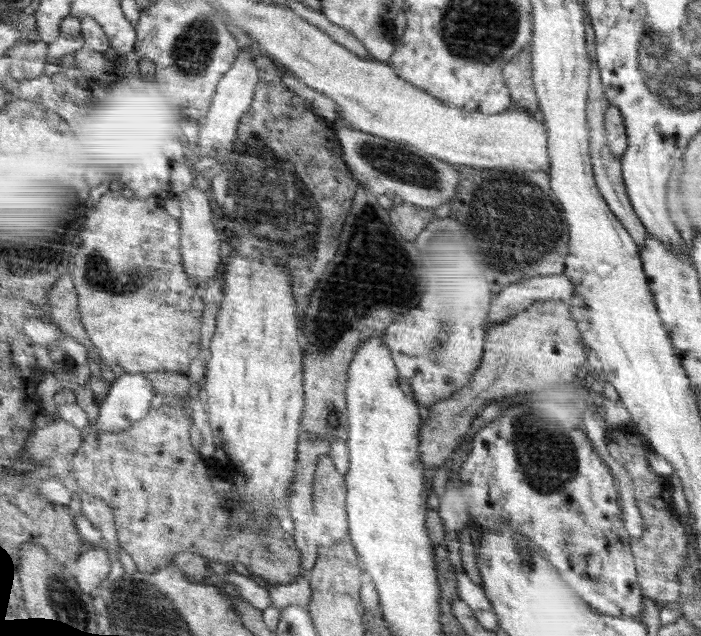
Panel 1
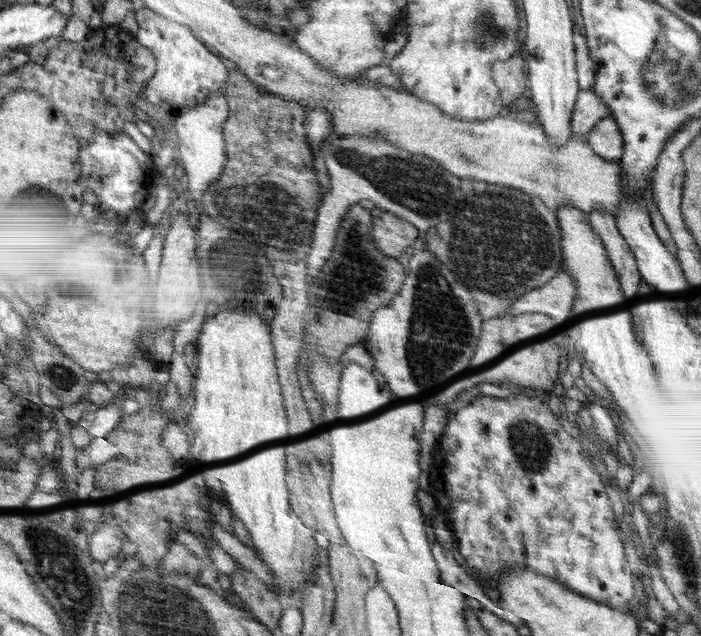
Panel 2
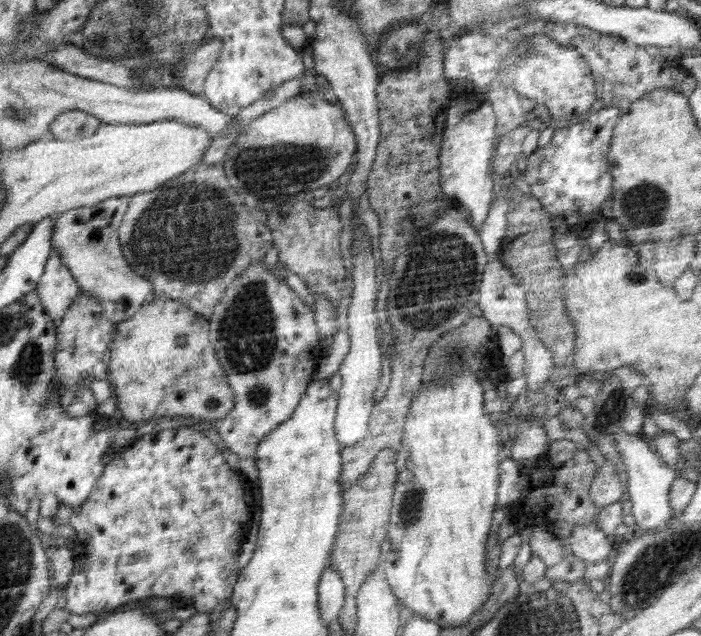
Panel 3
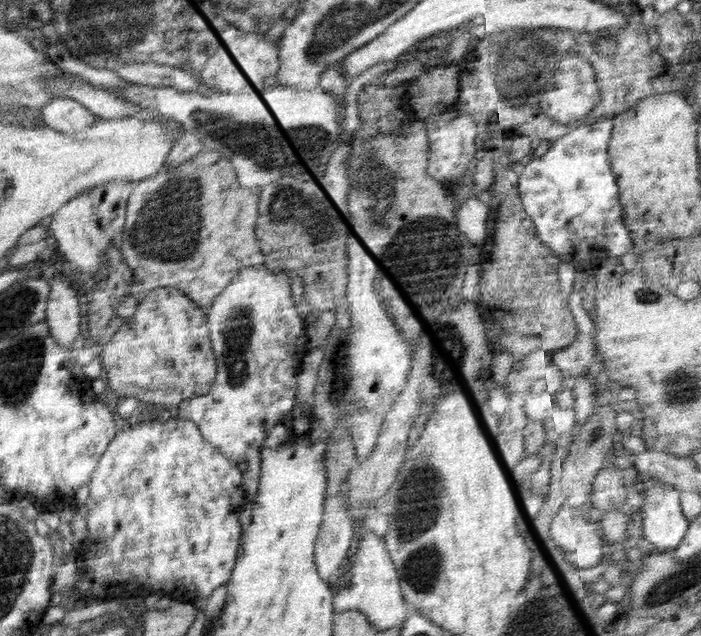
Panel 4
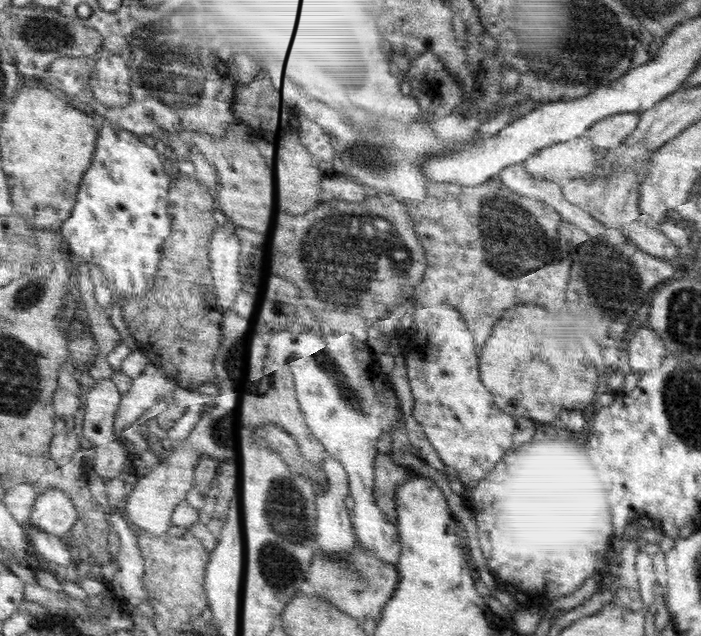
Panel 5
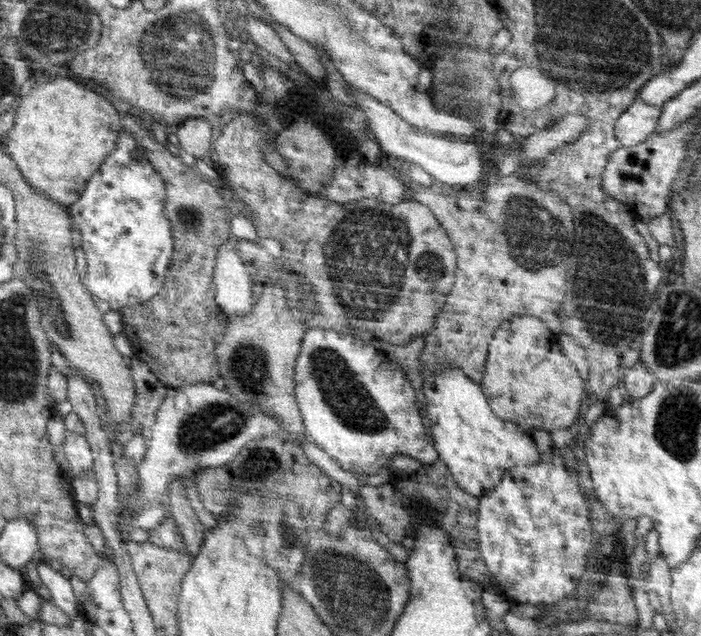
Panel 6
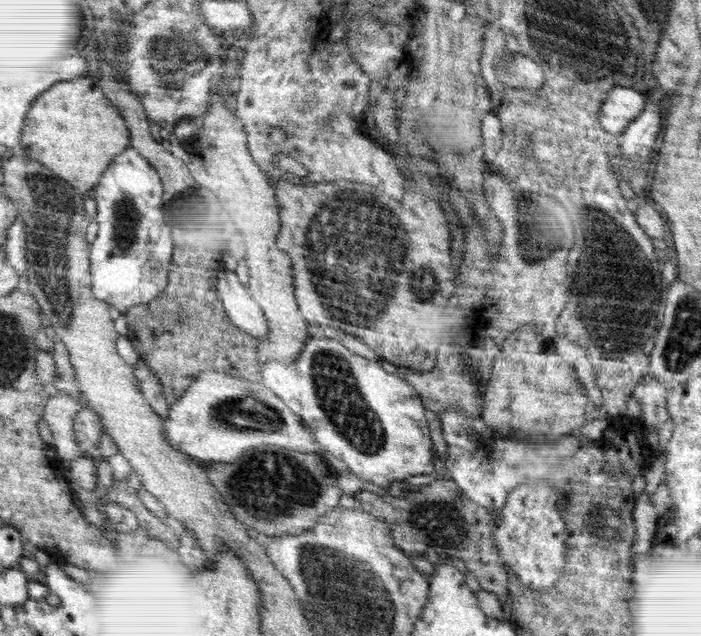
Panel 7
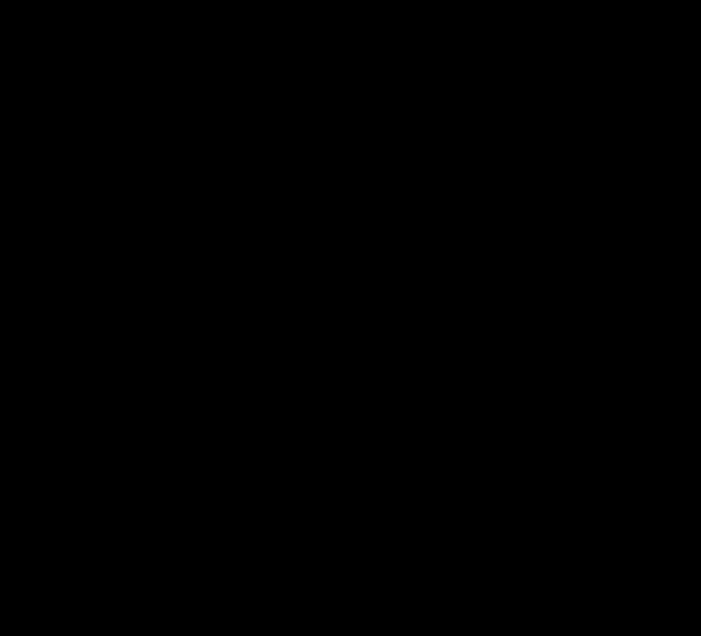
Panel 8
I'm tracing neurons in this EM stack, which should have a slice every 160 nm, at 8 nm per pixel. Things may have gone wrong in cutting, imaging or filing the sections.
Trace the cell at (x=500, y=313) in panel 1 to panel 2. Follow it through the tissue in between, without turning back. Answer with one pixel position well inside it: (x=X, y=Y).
(x=557, y=298)

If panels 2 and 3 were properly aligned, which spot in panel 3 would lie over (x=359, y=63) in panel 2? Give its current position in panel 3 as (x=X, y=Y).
(x=331, y=47)

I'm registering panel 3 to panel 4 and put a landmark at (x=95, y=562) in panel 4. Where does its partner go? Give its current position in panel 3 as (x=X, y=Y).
(x=94, y=575)

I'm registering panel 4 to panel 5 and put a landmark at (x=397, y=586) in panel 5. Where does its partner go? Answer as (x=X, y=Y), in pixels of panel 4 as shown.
(x=310, y=578)

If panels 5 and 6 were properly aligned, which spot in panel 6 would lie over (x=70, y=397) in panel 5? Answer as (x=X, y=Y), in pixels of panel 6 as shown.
(x=67, y=392)

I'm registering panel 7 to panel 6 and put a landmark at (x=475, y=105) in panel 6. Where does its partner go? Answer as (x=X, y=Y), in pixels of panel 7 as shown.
(x=464, y=76)

